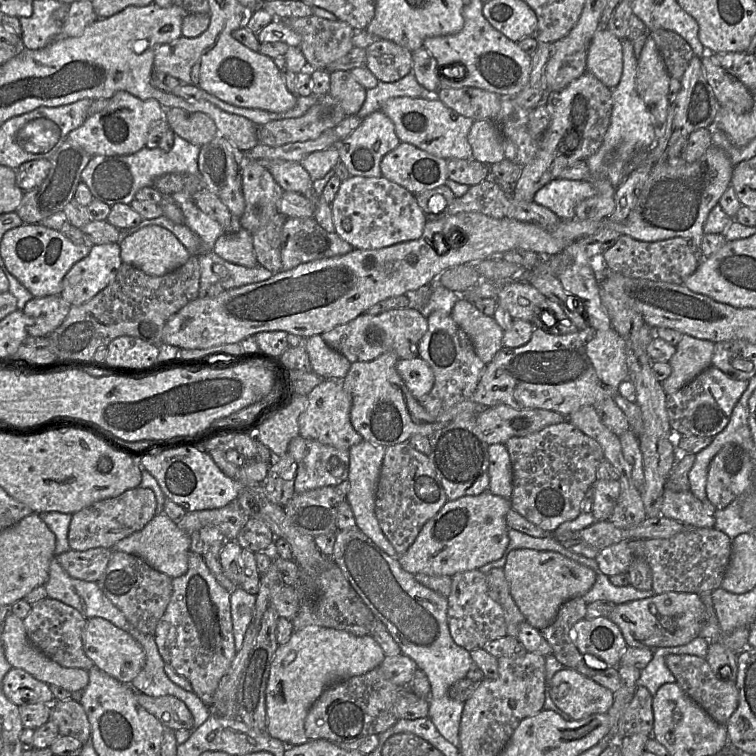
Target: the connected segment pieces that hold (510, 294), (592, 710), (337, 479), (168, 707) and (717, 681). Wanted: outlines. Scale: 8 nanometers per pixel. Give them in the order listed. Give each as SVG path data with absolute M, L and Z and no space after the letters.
M513 281L501 287L496 301L514 319L532 322L536 308L548 299L527 281Z
M563 668L553 675L549 694L572 720L607 713L613 704L612 691L571 668Z
M297 435L291 440L287 454L297 464L294 481L297 494L337 486L348 480L349 450L340 450Z
M134 690L135 698L161 724L172 730L194 729L192 714L186 704L172 695L152 697Z
M669 654L665 657L665 662L680 688L704 709L711 718L725 725L738 706L736 683L718 678L706 659L696 655Z

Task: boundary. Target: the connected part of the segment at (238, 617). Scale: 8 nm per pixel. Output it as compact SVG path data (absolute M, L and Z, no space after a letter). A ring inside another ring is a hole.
M238 587L230 596L233 633L237 651L242 648L244 637L253 619L256 595Z

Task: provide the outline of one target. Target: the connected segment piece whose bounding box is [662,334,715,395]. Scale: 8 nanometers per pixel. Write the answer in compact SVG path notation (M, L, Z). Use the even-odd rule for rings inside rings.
M684 334L675 346L676 352L670 359L672 372L662 381L666 394L673 394L711 366L715 343Z

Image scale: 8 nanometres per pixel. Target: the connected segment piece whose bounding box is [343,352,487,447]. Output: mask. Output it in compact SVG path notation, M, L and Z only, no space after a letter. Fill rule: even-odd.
M386 352L371 361L353 362L343 378L344 386L350 393L352 405L350 420L363 440L385 447L408 441L414 435L430 437L463 413L479 414L487 407L472 400L465 400L452 406L440 415L431 415L409 392L396 370L399 357Z

